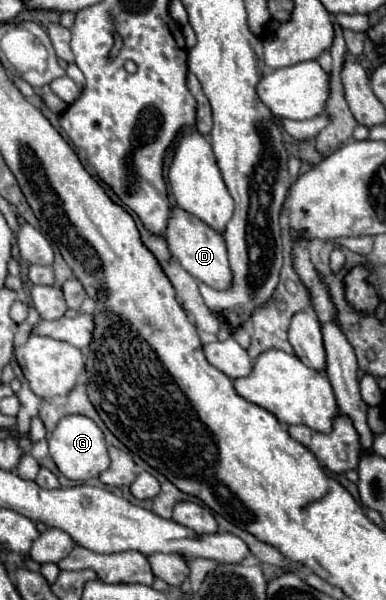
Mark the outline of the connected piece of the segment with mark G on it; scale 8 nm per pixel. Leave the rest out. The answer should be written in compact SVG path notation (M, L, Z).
M69 415L57 423L49 439L49 453L57 469L67 479L73 481L87 481L91 477L99 477L99 473L109 467L109 455L107 455L107 443L103 431L85 415Z

